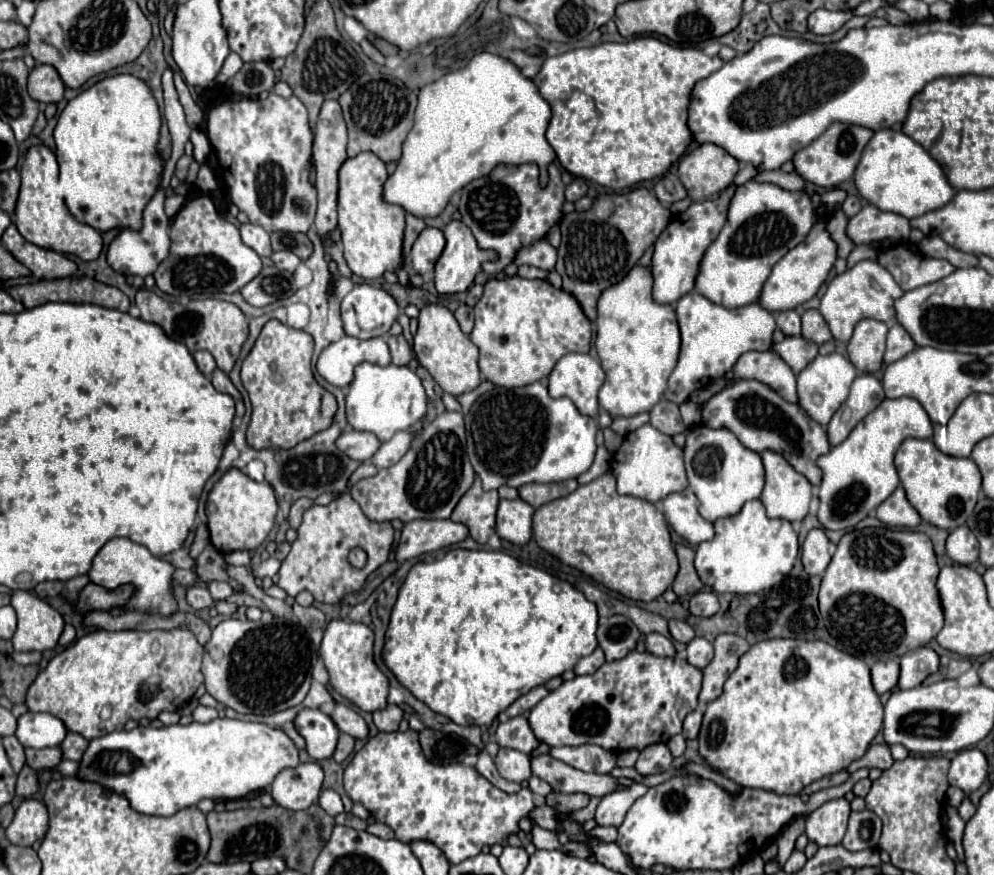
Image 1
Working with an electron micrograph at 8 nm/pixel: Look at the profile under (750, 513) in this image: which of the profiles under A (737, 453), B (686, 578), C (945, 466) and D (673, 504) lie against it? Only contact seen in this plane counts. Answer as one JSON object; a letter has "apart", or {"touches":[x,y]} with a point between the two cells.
{"A":{"touches":[738,512]},"B":{"touches":[696,569]},"C":"apart","D":{"touches":[709,539]}}

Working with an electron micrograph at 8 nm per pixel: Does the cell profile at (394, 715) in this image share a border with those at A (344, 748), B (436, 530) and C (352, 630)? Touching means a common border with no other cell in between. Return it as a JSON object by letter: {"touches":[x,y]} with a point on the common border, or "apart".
{"A":"apart","B":"apart","C":{"touches":[379,709]}}

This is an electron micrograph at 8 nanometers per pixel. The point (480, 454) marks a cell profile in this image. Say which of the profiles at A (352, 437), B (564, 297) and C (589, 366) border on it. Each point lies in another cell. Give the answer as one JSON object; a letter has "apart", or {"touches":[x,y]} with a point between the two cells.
{"A":"apart","B":{"touches":[521,385]},"C":{"touches":[568,399]}}

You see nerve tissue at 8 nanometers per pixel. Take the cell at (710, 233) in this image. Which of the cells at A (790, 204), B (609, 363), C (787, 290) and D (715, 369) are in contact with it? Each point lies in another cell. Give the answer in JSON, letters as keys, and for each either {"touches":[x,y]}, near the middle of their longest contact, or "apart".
{"A":{"touches":[713,239]},"B":{"touches":[651,291]},"C":"apart","D":{"touches":[682,296]}}

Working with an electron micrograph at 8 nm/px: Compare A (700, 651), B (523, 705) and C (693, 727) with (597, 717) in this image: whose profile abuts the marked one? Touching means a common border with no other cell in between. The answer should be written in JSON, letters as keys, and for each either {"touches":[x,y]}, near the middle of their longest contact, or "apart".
{"A":{"touches":[690,664]},"B":{"touches":[537,703]},"C":{"touches":[685,717]}}

